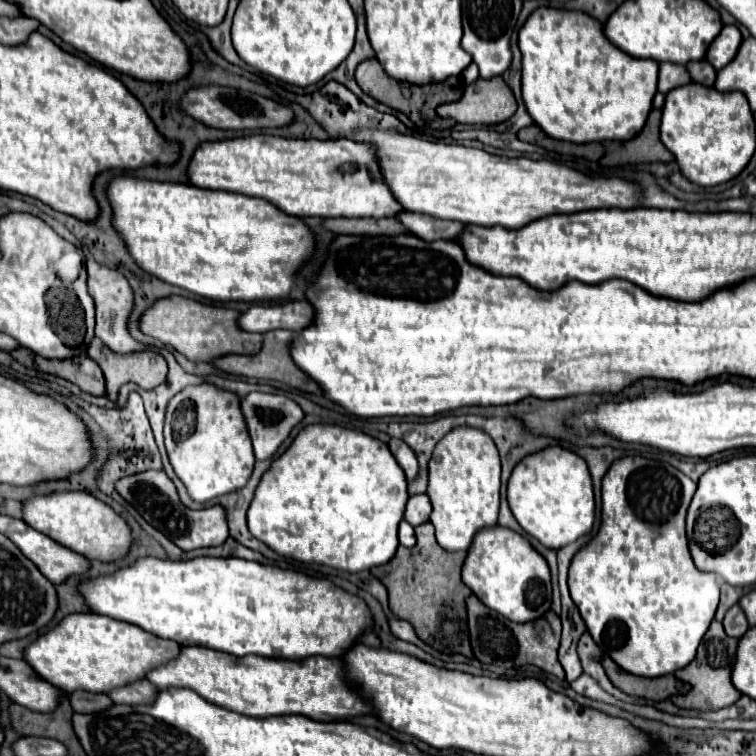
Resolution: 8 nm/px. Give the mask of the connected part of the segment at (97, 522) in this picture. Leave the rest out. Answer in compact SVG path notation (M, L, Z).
M62 492L50 496L36 496L24 502L24 522L34 530L50 536L58 544L86 556L88 560L116 562L130 552L132 530L122 516L118 516L108 504L86 492Z

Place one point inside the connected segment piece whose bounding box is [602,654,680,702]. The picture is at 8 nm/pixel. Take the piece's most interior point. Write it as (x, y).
(656, 689)

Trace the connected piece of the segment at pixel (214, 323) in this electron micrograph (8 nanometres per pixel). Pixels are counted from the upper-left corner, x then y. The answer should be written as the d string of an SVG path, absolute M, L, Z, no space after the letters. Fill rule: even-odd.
M168 296L148 308L140 320L144 334L176 348L192 362L214 362L226 354L256 354L262 348L262 334L244 332L238 326L240 312L230 308L208 306L184 296Z

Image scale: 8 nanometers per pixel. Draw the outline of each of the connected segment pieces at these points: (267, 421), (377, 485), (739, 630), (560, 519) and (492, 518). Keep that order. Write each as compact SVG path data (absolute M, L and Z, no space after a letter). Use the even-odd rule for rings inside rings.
M250 392L246 398L242 398L242 414L246 418L248 432L254 444L254 454L258 460L270 458L278 450L278 446L288 438L290 430L304 418L302 408L294 400L286 396L262 394L262 392Z
M312 424L300 430L300 434L294 438L294 442L288 446L288 450L278 456L270 468L262 474L260 484L254 490L254 498L248 510L248 528L252 532L254 538L258 538L260 542L268 544L274 552L300 560L300 562L316 562L316 564L326 564L338 570L346 570L346 572L360 572L372 566L380 566L386 564L396 548L398 548L398 524L402 520L404 514L404 506L408 500L408 492L406 492L406 474L404 470L400 470L400 466L396 466L396 460L392 458L392 452L388 450L388 446L364 432L358 430L348 430L348 428L340 428L340 426L330 426L330 424Z
M734 604L728 612L726 612L726 616L724 616L724 630L726 630L726 634L728 636L734 636L734 638L740 638L740 636L744 636L744 632L750 628L750 624L748 624L748 620L746 620L746 614L744 614L744 610L738 606L738 604Z
M546 446L540 452L524 456L516 464L508 480L508 504L512 506L512 514L520 522L524 532L540 540L546 548L558 550L560 546L566 546L568 542L574 542L580 536L588 534L594 522L596 504L594 504L594 492L592 492L592 478L584 458L562 446Z
M458 426L434 448L428 462L428 498L432 504L430 522L436 526L436 540L446 550L468 550L478 530L498 520L500 456L496 444L480 428Z

